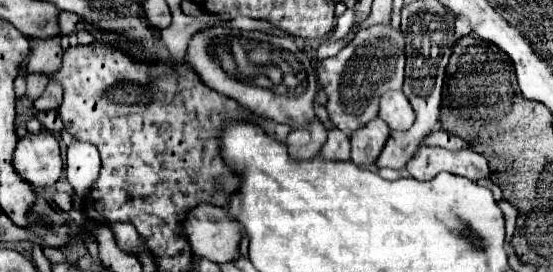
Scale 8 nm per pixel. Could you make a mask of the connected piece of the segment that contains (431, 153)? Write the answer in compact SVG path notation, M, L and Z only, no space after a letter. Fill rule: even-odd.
M435 146L419 148L415 158L407 162L407 172L415 180L433 180L439 172L449 172L477 182L489 176L489 170L485 170L485 166L487 160L471 148L461 148L453 152Z

